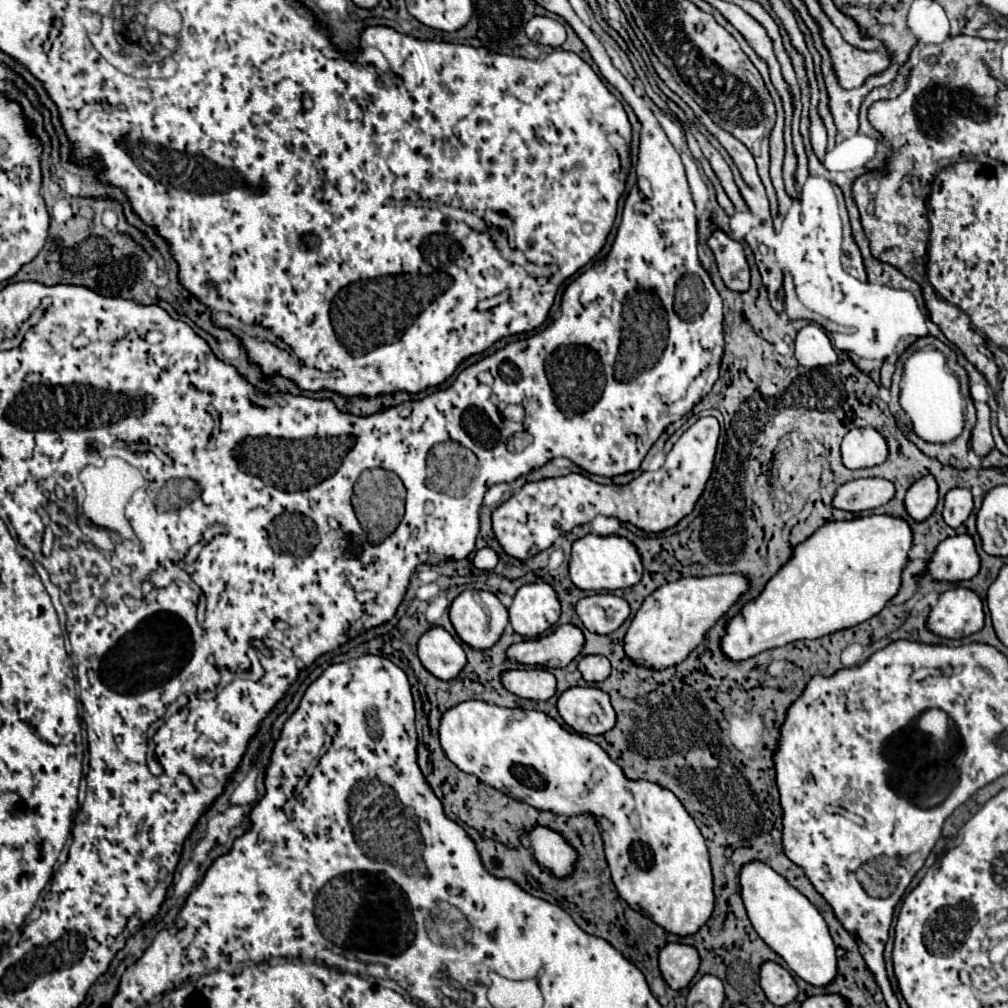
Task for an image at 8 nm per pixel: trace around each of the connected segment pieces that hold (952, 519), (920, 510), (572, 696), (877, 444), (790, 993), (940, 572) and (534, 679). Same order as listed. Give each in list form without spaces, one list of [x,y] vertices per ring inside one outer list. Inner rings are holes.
[[[954,488],[946,494],[944,498],[944,522],[952,528],[958,528],[970,514],[972,514],[974,502],[972,502],[972,492],[964,488]]]
[[[932,474],[920,478],[918,482],[914,482],[910,486],[910,490],[906,492],[906,510],[914,520],[926,520],[936,504],[938,504],[938,486],[936,486],[936,478],[932,478]]]
[[[594,686],[568,688],[558,698],[558,712],[568,726],[588,736],[604,734],[616,724],[616,712],[608,694]]]
[[[870,426],[850,430],[842,440],[842,462],[846,468],[878,466],[888,458],[888,442]]]
[[[774,962],[762,964],[760,986],[774,1006],[786,1006],[798,996],[798,986],[792,974]]]
[[[956,534],[938,544],[928,562],[928,572],[934,580],[970,580],[980,570],[980,556],[970,534]]]
[[[544,668],[504,670],[500,680],[508,692],[528,700],[548,700],[556,692],[556,678]]]

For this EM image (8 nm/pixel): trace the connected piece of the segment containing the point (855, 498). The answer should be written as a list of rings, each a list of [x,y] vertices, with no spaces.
[[[860,478],[842,484],[832,504],[848,512],[864,512],[886,504],[894,498],[894,494],[896,488],[884,478]]]

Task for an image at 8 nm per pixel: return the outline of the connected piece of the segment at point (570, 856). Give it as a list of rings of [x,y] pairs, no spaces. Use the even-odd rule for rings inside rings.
[[[534,826],[526,832],[526,838],[532,846],[532,858],[540,862],[540,866],[548,866],[556,878],[566,878],[576,868],[576,850],[556,834],[556,830],[548,830],[546,826]]]

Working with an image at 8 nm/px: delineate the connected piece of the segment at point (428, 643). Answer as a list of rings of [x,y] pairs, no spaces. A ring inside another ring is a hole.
[[[432,626],[418,640],[418,658],[440,680],[452,680],[466,664],[462,646],[442,626]]]

